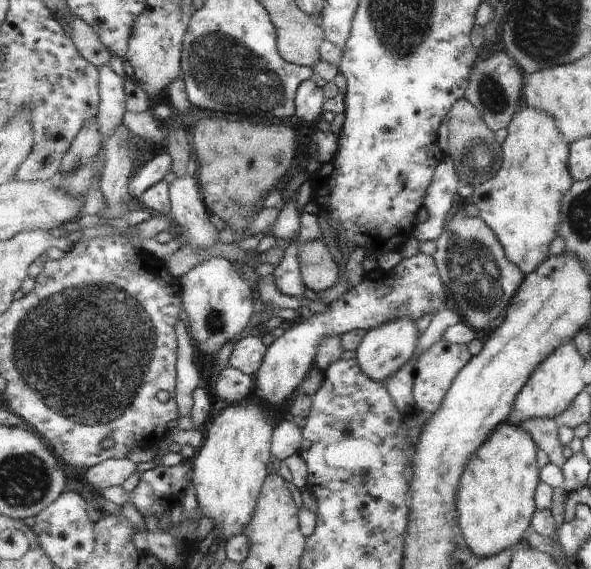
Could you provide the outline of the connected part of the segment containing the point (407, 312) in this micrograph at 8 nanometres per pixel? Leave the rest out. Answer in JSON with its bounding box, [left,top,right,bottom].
[253,252,447,414]

